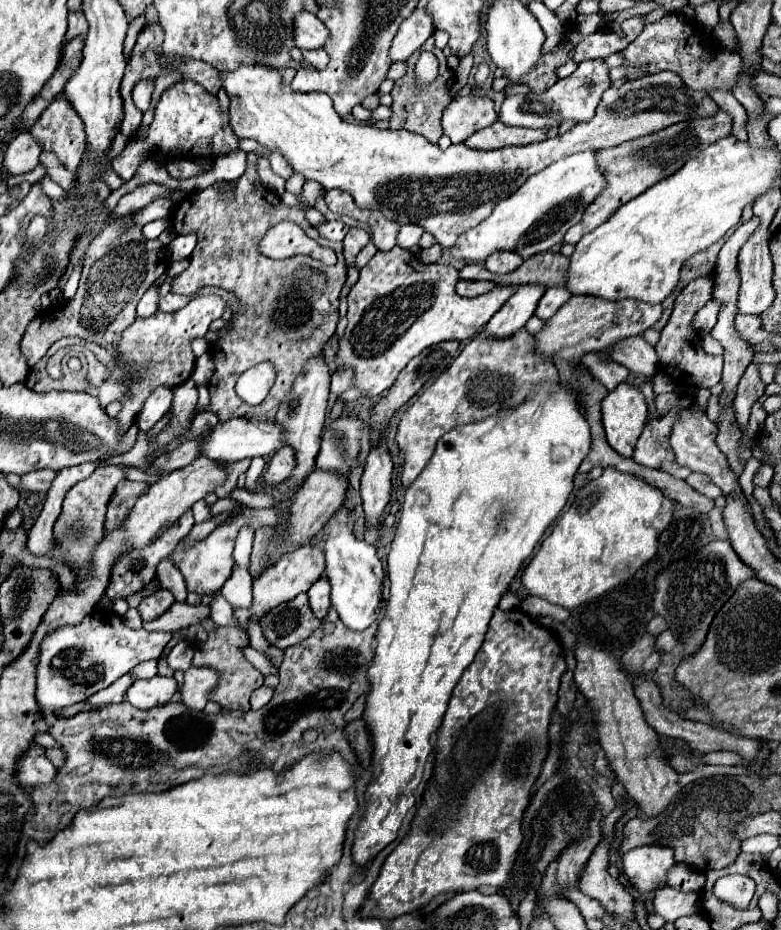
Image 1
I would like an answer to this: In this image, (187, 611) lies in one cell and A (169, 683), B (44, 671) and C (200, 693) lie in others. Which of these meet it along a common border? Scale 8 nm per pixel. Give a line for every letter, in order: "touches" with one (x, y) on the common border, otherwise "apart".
A: apart
B: touches (156, 630)
C: apart

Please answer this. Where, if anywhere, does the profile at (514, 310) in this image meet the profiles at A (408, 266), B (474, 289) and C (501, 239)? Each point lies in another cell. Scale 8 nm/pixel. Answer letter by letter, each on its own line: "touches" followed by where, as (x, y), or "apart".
A: touches (500, 308)
B: apart
C: apart

